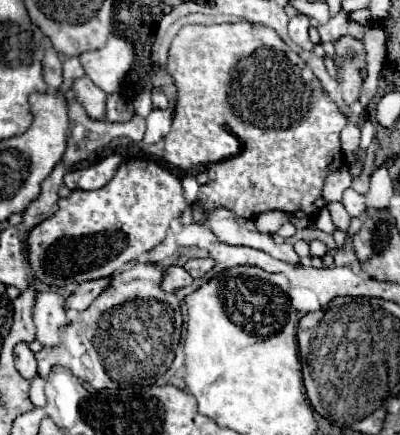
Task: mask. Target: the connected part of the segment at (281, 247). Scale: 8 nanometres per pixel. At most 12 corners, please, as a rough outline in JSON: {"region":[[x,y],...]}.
{"region":[[219,207],[207,227],[229,245],[247,245],[299,265],[291,243],[259,233],[253,219]]}

